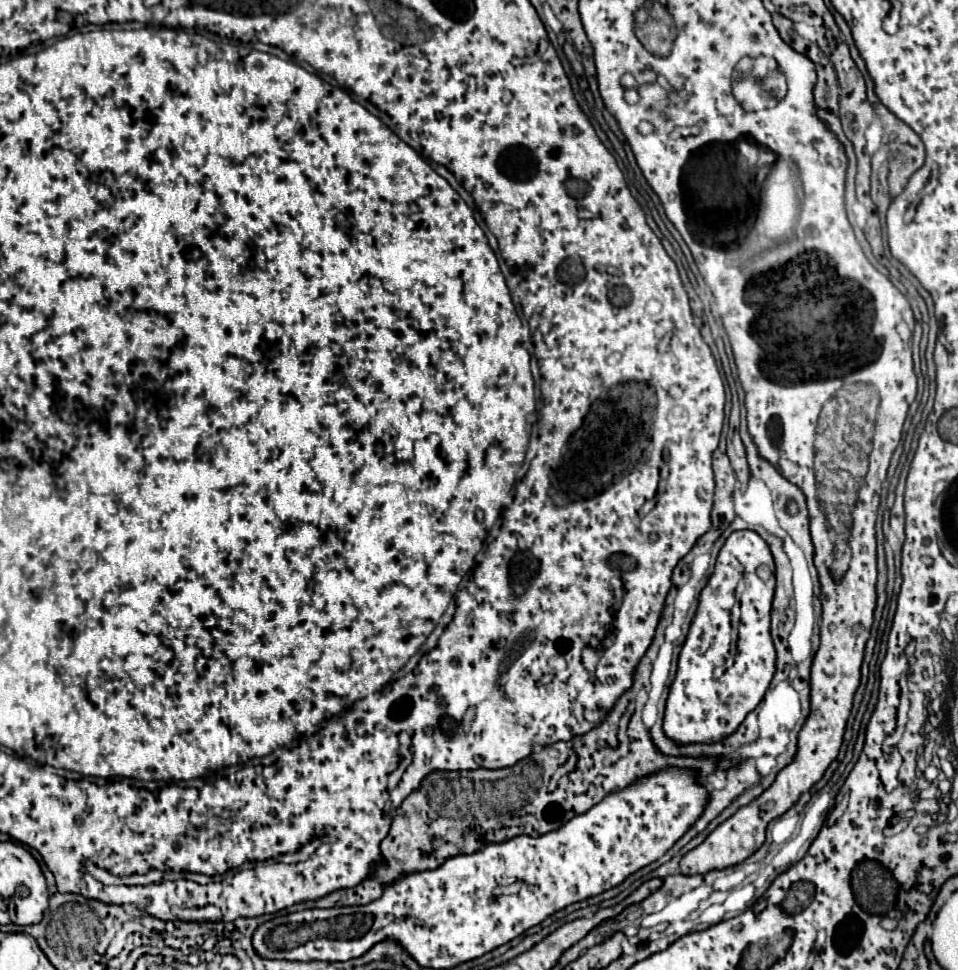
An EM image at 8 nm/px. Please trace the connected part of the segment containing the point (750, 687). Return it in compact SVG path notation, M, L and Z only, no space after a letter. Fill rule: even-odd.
M749 529L733 531L727 537L725 545L721 547L717 561L715 561L715 569L709 575L707 585L703 587L703 591L699 595L699 607L691 621L687 641L679 655L677 675L671 683L667 709L665 709L663 729L665 729L667 737L675 739L677 743L719 741L723 735L731 735L737 729L737 725L743 723L747 713L751 713L761 703L761 699L763 699L765 691L769 689L769 683L775 675L775 647L773 647L770 631L771 601L773 601L773 593L775 593L775 584L775 561L773 561L769 545L755 531L749 531ZM739 583L745 585L745 591L739 600L741 617L737 649L735 649L737 657L735 657L731 651L731 607L735 603L735 591L737 591Z

